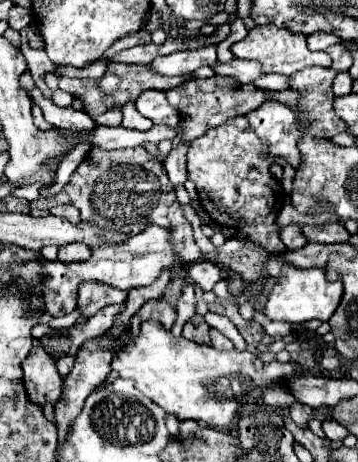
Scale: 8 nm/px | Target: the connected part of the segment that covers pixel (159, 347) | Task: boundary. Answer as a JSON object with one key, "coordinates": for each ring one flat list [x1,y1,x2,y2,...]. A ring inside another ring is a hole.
{"coordinates":[[144,321,140,335,134,343,128,343,128,347,118,353,112,359,112,369,118,371,122,379,132,379,146,397,150,397,154,403,158,403,166,413,176,415,180,421,192,419,202,421,208,427,230,427,236,419,238,409,244,403,264,403,278,409,290,409,296,403,296,397,286,391,286,385,282,385,282,379,300,375,300,369,294,363,280,363,270,361,264,363,250,351,218,351,214,347,198,345,194,341,188,341,184,337,174,337,170,331,162,329,156,321]]}

